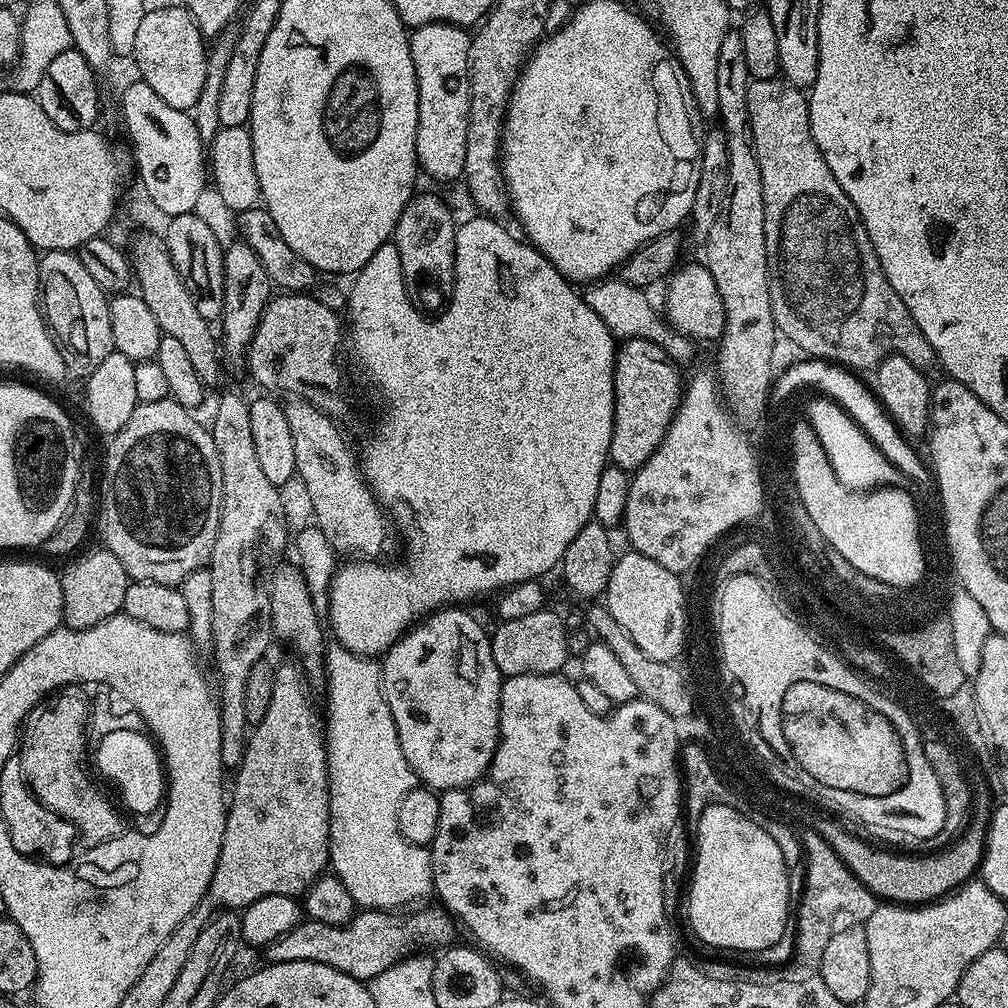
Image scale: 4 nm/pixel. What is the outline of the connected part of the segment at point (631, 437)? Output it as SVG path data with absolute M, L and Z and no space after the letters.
M642 338L623 341L616 349L616 365L614 366L614 426L610 438L609 461L615 467L629 474L643 466L658 450L674 414L680 409L682 395L681 369L666 354L661 344L655 344Z

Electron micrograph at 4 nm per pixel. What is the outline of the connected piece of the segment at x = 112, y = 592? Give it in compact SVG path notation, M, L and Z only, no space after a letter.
M97 546L93 552L86 552L77 555L71 561L73 564L60 576L64 599L63 623L70 628L97 626L104 619L119 613L124 607L126 590L130 583L129 574L122 562L118 562L118 558L114 558L108 548Z

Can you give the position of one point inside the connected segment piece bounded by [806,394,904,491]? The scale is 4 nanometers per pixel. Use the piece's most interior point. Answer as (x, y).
(859, 465)

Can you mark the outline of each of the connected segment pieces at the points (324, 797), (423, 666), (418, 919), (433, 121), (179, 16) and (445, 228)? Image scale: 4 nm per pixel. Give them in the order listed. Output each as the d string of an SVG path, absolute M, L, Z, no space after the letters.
M284 664L275 669L274 695L270 697L270 707L262 717L262 722L254 725L248 733L244 757L234 772L236 781L230 784L222 850L218 854L216 869L210 878L208 893L204 895L199 906L174 930L174 934L180 936L184 956L190 954L190 946L198 942L202 926L206 926L206 922L212 919L214 910L243 910L249 908L258 898L270 894L299 897L308 891L317 876L325 875L329 867L328 843L332 819L328 805L326 736L321 728L321 717L320 720L316 717L316 708L308 697L308 688L304 685L305 673L297 668L292 664Z
M449 606L438 608L435 612L428 613L415 626L408 629L403 636L397 640L393 648L388 649L382 657L380 670L381 682L384 683L384 697L390 706L390 714L394 714L394 726L398 730L398 738L402 742L402 754L406 754L406 762L416 771L416 779L421 785L429 784L435 790L447 790L450 788L467 788L484 779L489 766L492 765L492 755L496 752L496 743L500 741L500 697L498 685L502 677L496 668L492 657L492 641L489 633L484 633L484 628L471 616L464 612L463 607Z
M443 907L424 908L413 916L389 914L384 910L360 910L347 924L327 924L307 918L294 930L282 934L274 943L263 949L267 963L279 966L282 962L318 962L323 967L342 970L353 982L371 982L375 976L394 966L405 956L415 953L419 944L453 943L454 921Z
M423 24L421 28L411 29L408 41L410 42L410 58L414 58L414 70L418 82L418 130L416 131L416 162L421 173L433 176L436 180L459 181L464 174L466 162L466 130L468 129L468 115L470 114L470 82L468 81L468 55L472 45L472 36L459 24Z
M156 8L148 10L139 23L132 52L139 79L148 83L150 90L178 110L188 112L202 94L202 82L206 82L208 54L206 37L198 30L194 18L187 8Z
M413 195L396 223L394 243L402 266L404 289L412 307L425 314L436 314L447 305L456 278L456 230L452 212L436 196Z

